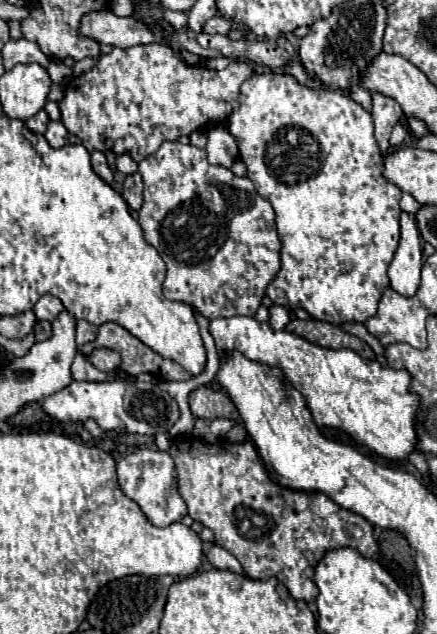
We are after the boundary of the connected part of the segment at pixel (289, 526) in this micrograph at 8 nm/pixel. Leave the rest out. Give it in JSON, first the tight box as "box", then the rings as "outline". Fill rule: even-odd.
{"box":[169,438,377,604],"outline":[[[177,438],[171,442],[169,454],[175,462],[179,494],[189,508],[189,516],[215,532],[215,544],[229,550],[241,562],[245,576],[249,578],[267,580],[275,576],[287,586],[293,598],[313,604],[317,596],[317,586],[313,584],[313,568],[321,560],[325,550],[351,546],[367,558],[377,552],[373,526],[367,524],[363,516],[337,506],[329,496],[321,492],[301,492],[279,486],[267,476],[265,466],[249,440],[241,444],[205,444],[197,438]]]}

